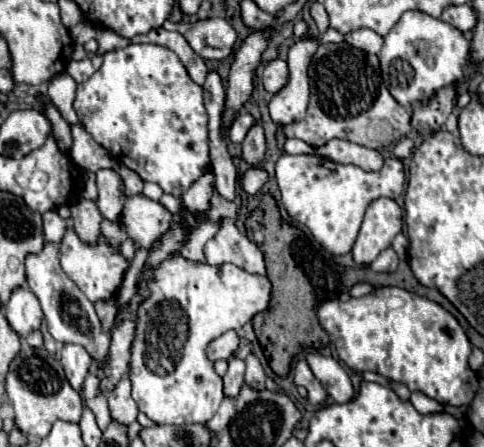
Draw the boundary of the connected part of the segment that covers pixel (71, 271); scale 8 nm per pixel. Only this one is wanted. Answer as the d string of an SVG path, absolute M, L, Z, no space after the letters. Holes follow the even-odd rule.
M68 230L66 236L60 240L60 266L90 302L98 302L98 300L116 296L116 288L120 288L130 262L122 256L122 252L114 244L110 244L104 238L104 234L100 234L94 244L88 244L88 242L82 242L74 230ZM100 280L106 280L112 284L108 284L108 288L100 288Z

